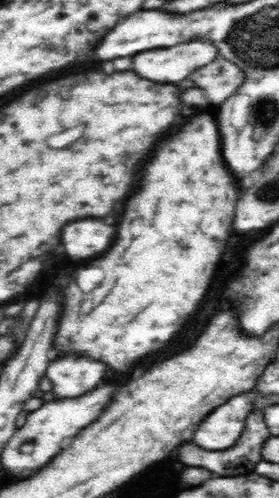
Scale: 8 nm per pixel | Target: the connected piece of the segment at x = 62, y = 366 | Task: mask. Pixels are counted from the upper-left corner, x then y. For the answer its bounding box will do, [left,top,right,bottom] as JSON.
[45,355,108,399]

